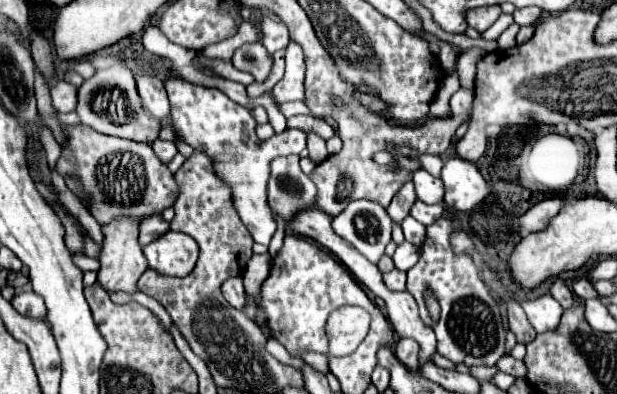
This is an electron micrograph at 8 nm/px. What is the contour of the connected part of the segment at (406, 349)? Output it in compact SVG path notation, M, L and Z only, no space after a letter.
M398 339L394 353L410 371L418 371L418 343L414 339Z

